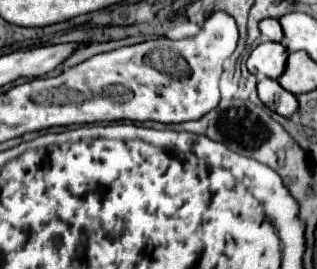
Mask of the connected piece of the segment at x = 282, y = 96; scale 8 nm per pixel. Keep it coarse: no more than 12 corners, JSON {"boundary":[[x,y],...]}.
{"boundary":[[274,79],[258,81],[260,101],[292,117],[298,101]]}

